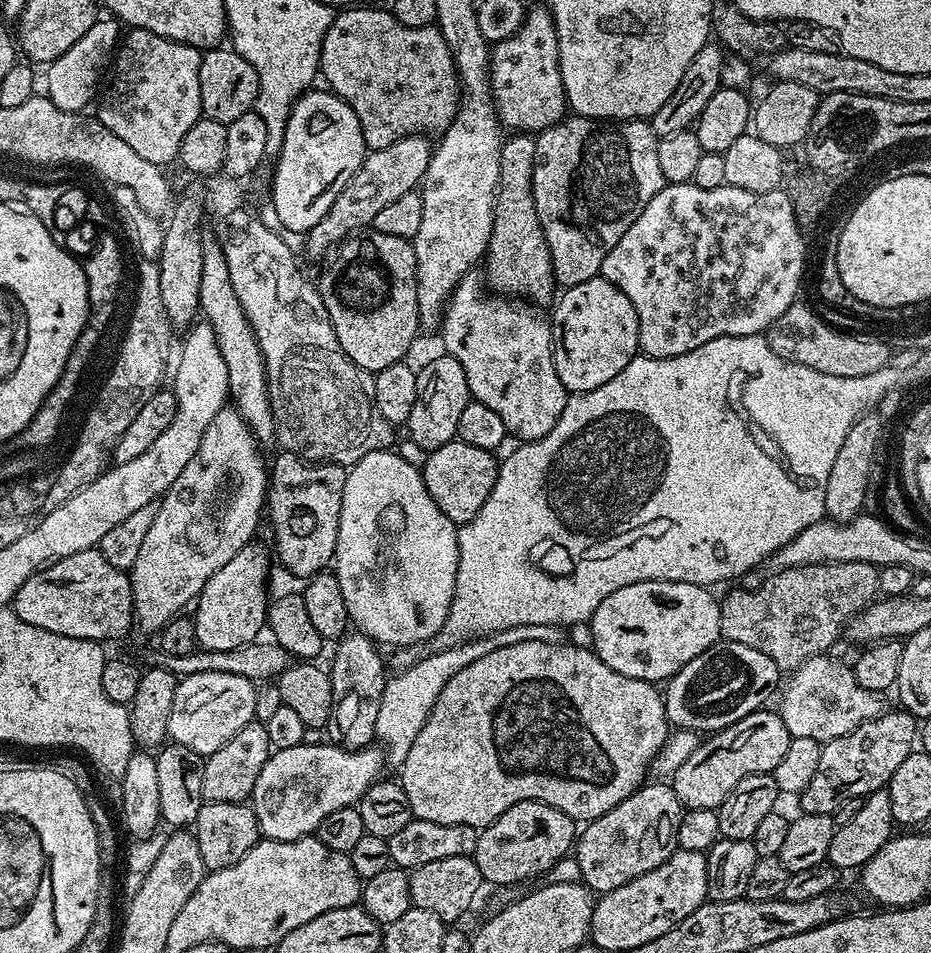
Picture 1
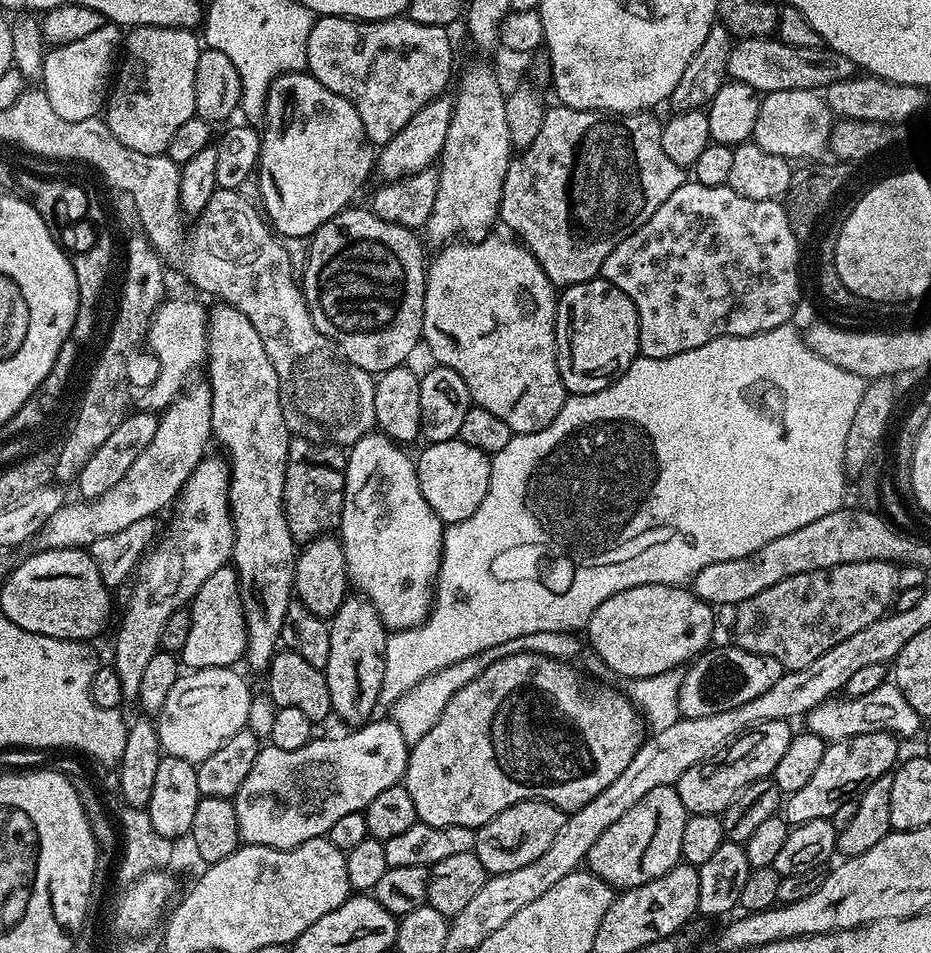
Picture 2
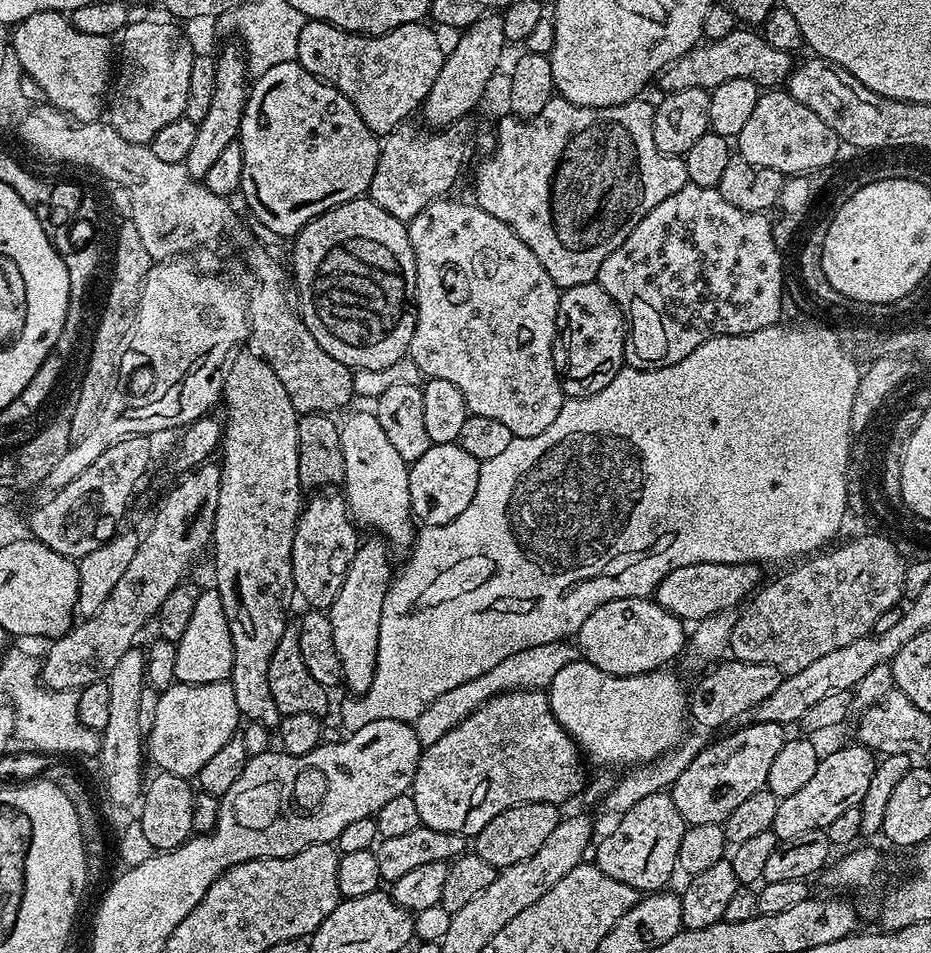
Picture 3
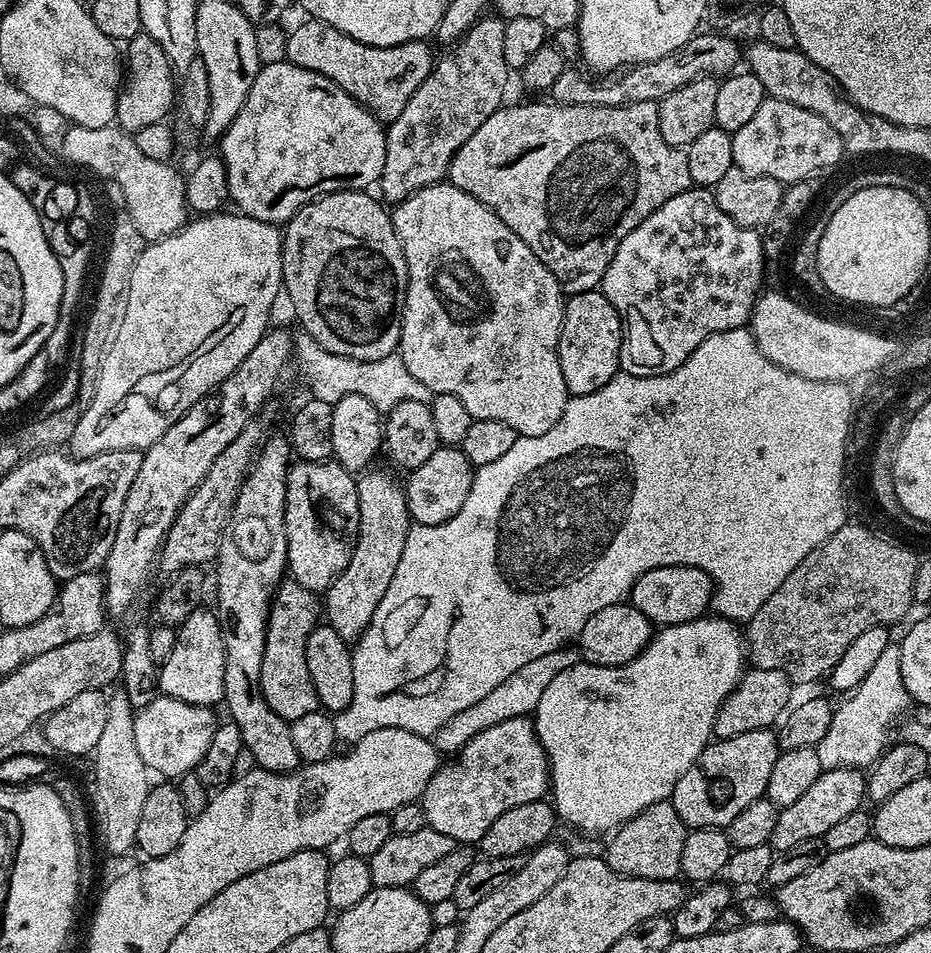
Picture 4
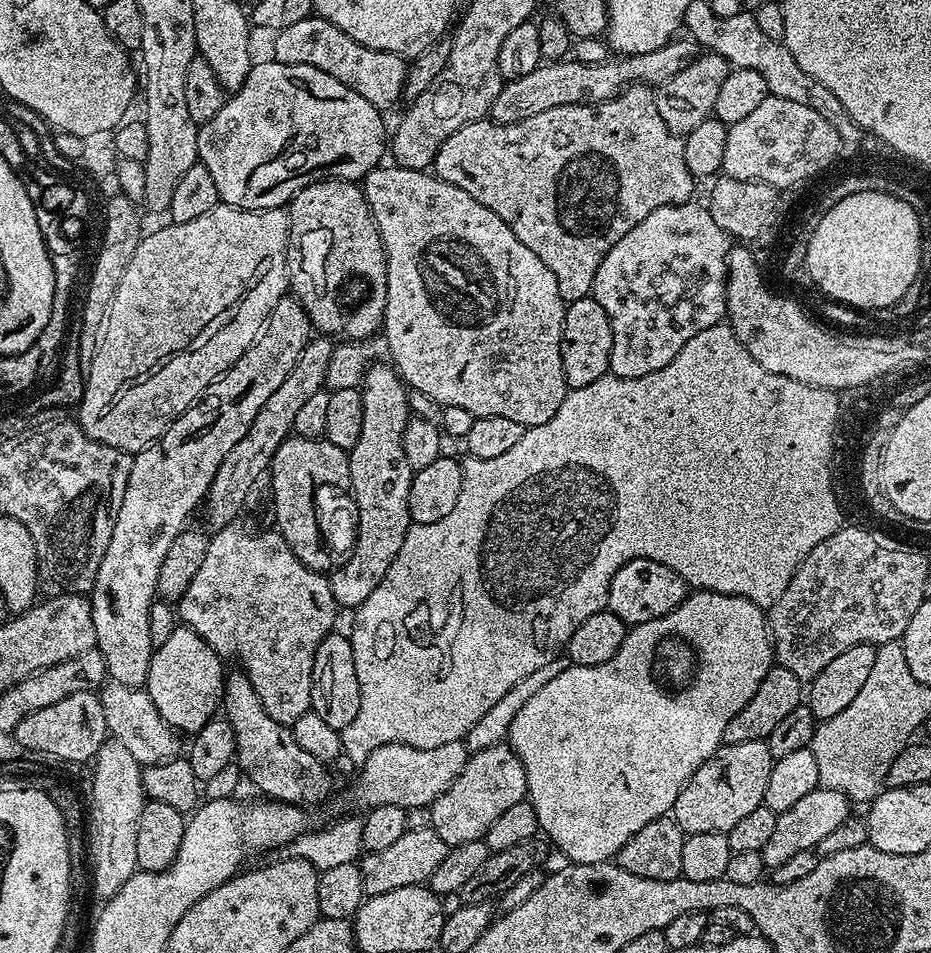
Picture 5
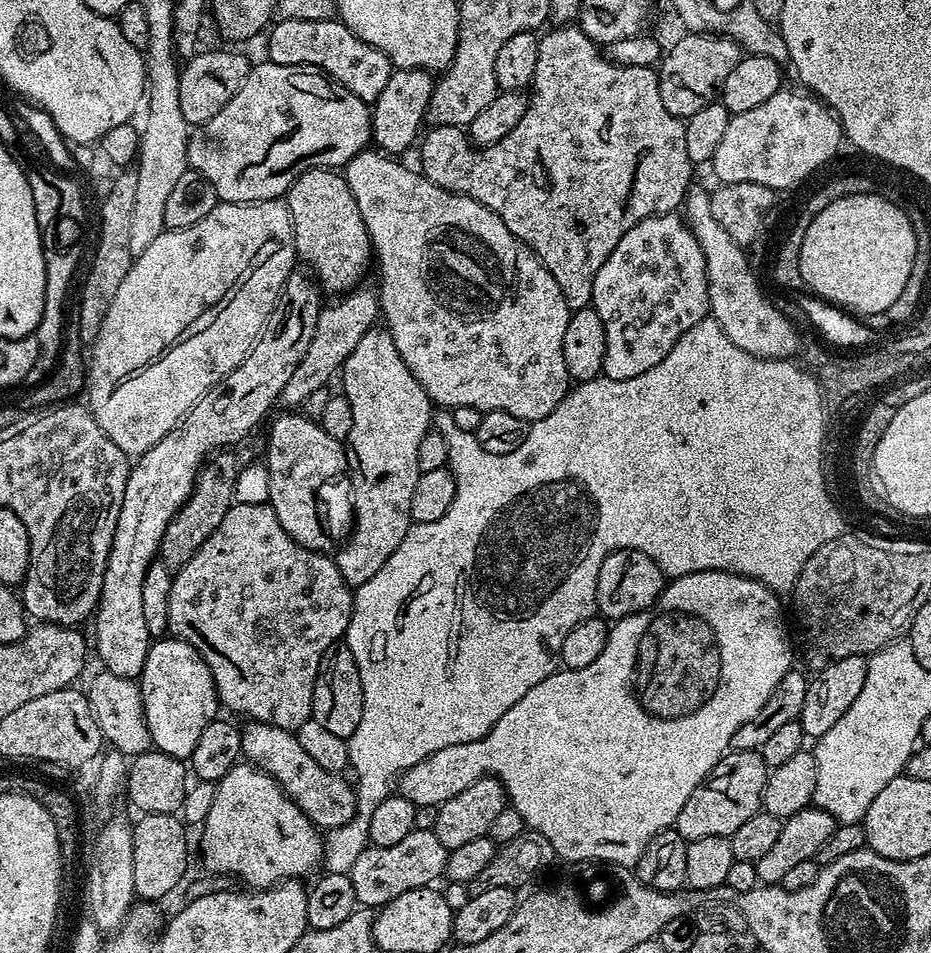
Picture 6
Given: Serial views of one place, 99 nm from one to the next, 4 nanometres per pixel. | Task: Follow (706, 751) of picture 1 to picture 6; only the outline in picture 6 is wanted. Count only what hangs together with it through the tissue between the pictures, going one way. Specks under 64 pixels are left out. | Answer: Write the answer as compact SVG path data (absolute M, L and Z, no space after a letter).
M759 751L725 752L714 770L710 770L710 774L700 783L698 790L690 794L690 802L682 806L682 814L678 814L674 825L676 833L686 841L711 836L731 838L734 830L738 830L738 826L742 826L746 818L761 811L760 799L769 771Z

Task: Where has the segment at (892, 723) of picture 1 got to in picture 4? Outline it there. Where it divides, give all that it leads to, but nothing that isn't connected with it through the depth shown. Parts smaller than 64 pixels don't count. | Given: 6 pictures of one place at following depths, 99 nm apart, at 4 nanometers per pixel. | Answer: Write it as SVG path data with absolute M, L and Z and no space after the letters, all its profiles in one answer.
M829 768L821 771L814 783L790 806L779 809L778 822L774 822L774 834L770 841L776 852L790 850L798 842L819 840L830 830L830 826L844 817L854 814L866 800L866 776L858 768Z

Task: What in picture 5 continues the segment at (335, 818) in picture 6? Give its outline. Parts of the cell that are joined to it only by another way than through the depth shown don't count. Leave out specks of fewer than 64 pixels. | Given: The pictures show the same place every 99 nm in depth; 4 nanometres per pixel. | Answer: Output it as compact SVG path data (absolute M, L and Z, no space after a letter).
M243 670L229 671L224 677L223 719L230 722L236 743L235 763L256 788L261 788L265 797L281 800L284 804L309 806L324 800L332 792L331 771L318 758L313 758L294 742L294 734L287 724L280 724L262 706L262 698L254 694L250 678Z

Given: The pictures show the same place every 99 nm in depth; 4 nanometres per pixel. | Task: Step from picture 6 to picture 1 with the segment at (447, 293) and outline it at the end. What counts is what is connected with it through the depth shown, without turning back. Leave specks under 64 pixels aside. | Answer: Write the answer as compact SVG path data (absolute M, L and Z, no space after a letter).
M464 275L448 297L443 319L438 327L438 334L444 339L443 351L462 366L471 399L482 402L482 406L490 406L490 410L494 410L494 414L502 418L509 433L513 437L517 436L517 441L537 440L554 430L570 395L554 370L549 317L545 313L543 316L540 313L543 311L537 305L523 298L493 294L484 280L481 277L479 280L474 275Z

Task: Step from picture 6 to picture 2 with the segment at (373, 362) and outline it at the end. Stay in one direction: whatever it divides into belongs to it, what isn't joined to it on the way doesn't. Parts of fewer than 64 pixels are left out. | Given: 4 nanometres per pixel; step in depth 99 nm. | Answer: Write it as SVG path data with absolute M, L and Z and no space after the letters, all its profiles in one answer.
M349 594L344 599L342 606L338 606L338 610L330 617L328 629L330 630L330 658L322 671L326 678L326 686L330 686L330 702L335 719L338 718L342 723L348 724L344 726L367 724L373 719L372 711L380 704L389 629L385 628L382 618L378 618L378 610L374 610L371 602L359 594Z

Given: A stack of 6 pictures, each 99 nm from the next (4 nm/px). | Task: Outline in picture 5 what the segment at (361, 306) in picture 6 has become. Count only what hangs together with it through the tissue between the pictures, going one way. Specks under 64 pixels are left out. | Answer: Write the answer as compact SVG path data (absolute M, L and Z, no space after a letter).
M320 334L315 338L308 341L308 344L302 350L302 354L300 355L300 360L298 362L294 362L294 370L290 370L290 374L286 374L286 379L283 380L282 386L278 386L278 390L274 390L274 394L270 394L270 399L266 401L266 406L262 406L262 410L258 410L258 418L254 418L254 422L250 422L250 430L246 430L246 434L242 434L241 440L238 441L238 446L234 446L234 450L230 450L230 454L226 454L226 458L222 458L222 466L218 466L218 474L214 474L214 482L210 486L210 490L208 491L207 497L202 505L202 513L204 512L204 516L208 519L207 527L212 530L217 530L219 528L224 528L227 524L233 523L237 519L236 516L240 511L244 508L244 503L248 500L248 495L252 492L252 487L255 486L256 483L259 482L260 479L265 479L266 473L271 469L272 459L274 458L274 454L278 450L278 446L282 446L282 442L287 440L289 436L293 435L292 427L294 426L294 417L298 414L298 409L308 401L312 395L318 394L325 387L325 380L327 378L327 368L328 363L331 360L332 351L334 349L334 344L329 337Z

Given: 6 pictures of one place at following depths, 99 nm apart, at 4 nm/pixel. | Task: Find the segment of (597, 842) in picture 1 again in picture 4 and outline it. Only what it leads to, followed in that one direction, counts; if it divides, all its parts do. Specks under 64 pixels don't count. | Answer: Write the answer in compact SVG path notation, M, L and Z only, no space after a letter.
M668 800L658 802L642 810L634 818L611 833L612 841L608 844L606 859L615 872L651 880L675 880L680 876L680 859L682 846L688 837L689 829L685 828L678 810Z

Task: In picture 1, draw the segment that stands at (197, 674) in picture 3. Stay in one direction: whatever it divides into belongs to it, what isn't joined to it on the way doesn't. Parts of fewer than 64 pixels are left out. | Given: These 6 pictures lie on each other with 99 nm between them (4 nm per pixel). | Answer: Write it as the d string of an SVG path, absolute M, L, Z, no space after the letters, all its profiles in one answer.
M258 542L247 544L218 574L214 574L202 586L194 601L196 643L206 651L238 650L251 644L265 631L268 619L268 566L266 552Z

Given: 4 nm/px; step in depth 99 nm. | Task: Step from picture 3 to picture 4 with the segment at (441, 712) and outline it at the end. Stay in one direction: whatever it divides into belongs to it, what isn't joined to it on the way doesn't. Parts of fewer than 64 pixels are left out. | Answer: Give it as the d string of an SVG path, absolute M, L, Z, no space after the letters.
M572 646L559 648L557 651L550 651L549 654L542 654L540 658L534 658L525 666L520 666L514 674L510 674L506 681L496 686L494 690L490 690L486 697L476 702L473 706L469 706L467 710L456 714L454 718L439 729L432 741L437 751L445 755L453 755L460 751L460 748L474 738L475 734L481 733L482 730L489 729L490 726L497 725L498 722L504 722L508 718L531 715L538 704L542 693L550 682L558 676L562 670L568 670L570 666L574 666L581 661L579 651Z

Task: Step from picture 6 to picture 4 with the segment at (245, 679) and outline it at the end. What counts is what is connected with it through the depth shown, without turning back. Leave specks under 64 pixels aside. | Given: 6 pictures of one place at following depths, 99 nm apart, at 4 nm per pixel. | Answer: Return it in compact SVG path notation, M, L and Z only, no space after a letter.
M281 580L272 599L272 609L266 626L266 650L262 650L262 694L274 710L286 721L303 718L320 708L310 669L306 667L306 638L322 620L322 604L317 593L306 590L297 580Z

